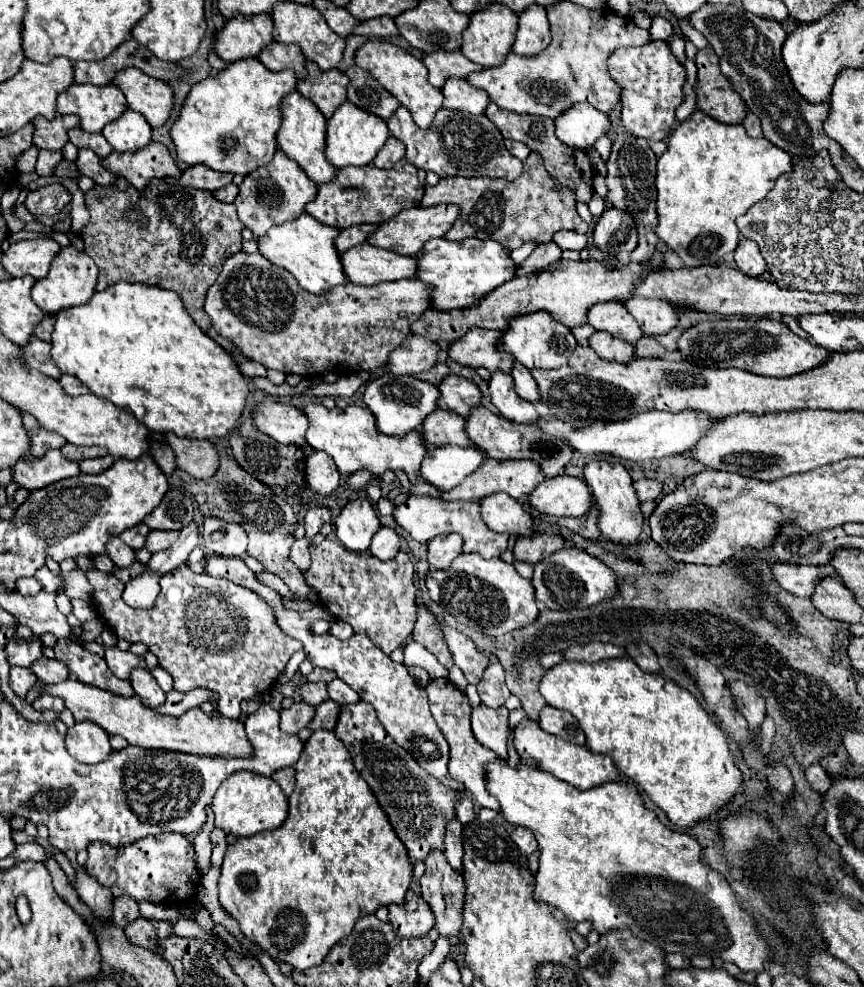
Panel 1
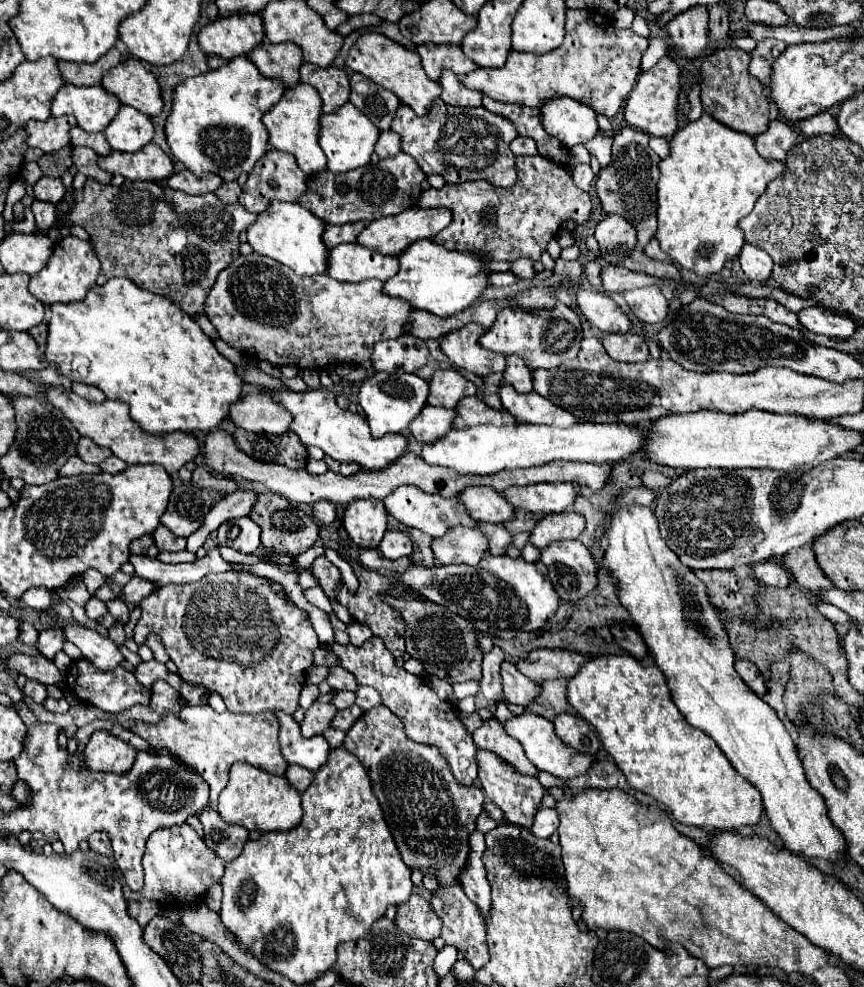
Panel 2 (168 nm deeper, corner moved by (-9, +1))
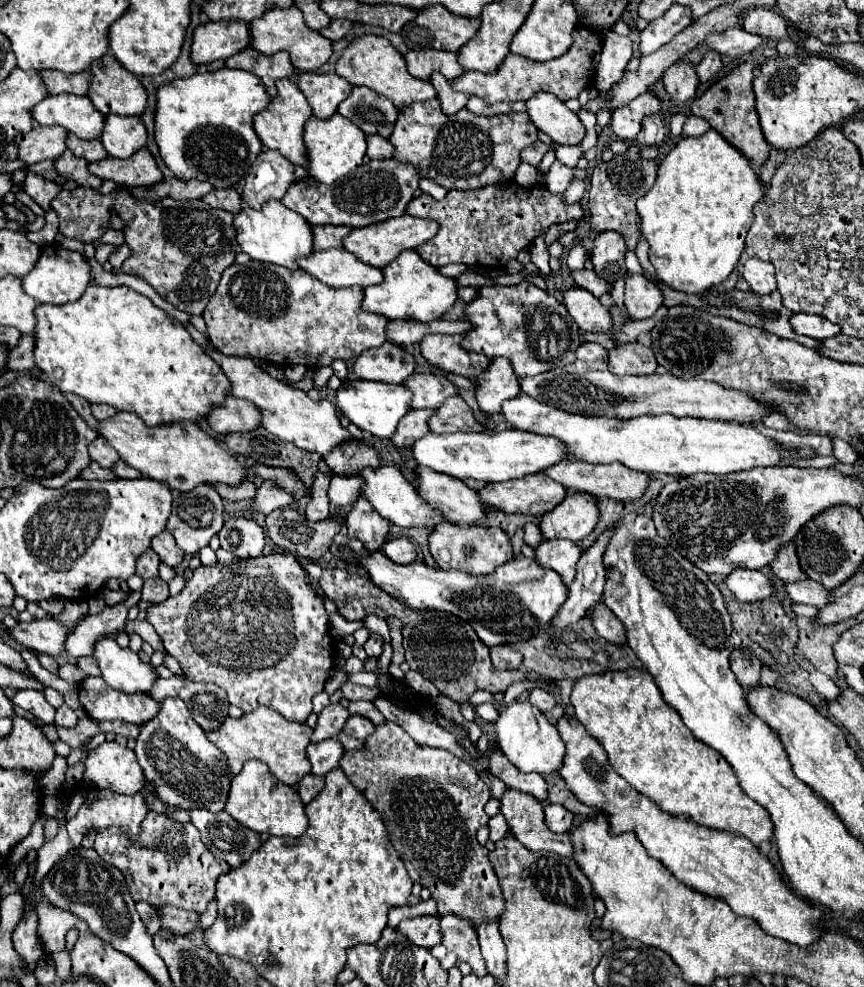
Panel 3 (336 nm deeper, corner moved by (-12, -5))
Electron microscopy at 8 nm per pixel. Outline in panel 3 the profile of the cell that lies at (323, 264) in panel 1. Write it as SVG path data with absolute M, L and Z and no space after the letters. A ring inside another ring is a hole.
M268 201L258 211L244 207L234 217L234 221L238 231L236 241L242 247L242 251L248 253L252 259L282 265L290 271L298 271L298 259L312 255L312 227L308 225L308 221L304 221L298 213L292 213L280 201Z

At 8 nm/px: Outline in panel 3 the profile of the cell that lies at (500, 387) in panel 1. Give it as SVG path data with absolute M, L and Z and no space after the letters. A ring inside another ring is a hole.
M518 395L502 405L506 421L522 431L552 435L560 439L574 459L588 463L622 463L628 469L644 473L694 475L694 473L734 473L766 465L780 465L784 459L812 459L816 451L810 447L790 449L762 435L752 425L732 425L724 421L672 417L672 415L642 415L636 419L606 419L572 415L548 407L528 395Z

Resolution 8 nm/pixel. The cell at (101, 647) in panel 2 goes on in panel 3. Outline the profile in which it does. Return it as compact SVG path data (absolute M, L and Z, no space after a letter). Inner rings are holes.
M102 637L100 641L96 641L92 657L98 661L102 679L114 689L126 693L148 693L156 679L152 665L142 663L130 649L120 649L114 637Z

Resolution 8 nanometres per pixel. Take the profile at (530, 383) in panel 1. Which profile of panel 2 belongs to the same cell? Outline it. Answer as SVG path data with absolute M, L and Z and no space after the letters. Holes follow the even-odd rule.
M507 355L507 367L503 371L503 381L499 383L499 387L503 385L511 385L517 393L529 393L533 387L533 377L531 371L525 367L523 359L517 355Z

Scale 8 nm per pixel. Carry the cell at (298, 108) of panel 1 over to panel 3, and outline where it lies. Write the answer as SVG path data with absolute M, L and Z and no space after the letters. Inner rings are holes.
M278 79L276 87L278 95L270 101L268 109L260 111L254 117L254 131L264 147L280 151L288 161L308 171L308 149L304 149L304 121L312 117L312 109L308 105L308 99L304 97L304 93L300 93L298 85L292 79Z

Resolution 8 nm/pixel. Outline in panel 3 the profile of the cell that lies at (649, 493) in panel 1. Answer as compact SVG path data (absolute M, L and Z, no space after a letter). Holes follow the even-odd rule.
M614 527L604 529L604 533L594 541L594 545L582 553L576 565L576 579L568 589L568 599L560 607L558 615L552 619L554 627L574 625L602 597L602 589L606 583L606 569L602 557L612 533Z

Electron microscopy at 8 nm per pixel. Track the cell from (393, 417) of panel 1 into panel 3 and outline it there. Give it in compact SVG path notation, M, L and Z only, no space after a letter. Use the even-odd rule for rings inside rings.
M352 379L348 385L342 385L338 389L338 403L336 407L362 431L390 439L392 433L396 433L398 423L408 411L412 409L412 391L406 389L402 383L380 383L380 381L362 381L362 379Z

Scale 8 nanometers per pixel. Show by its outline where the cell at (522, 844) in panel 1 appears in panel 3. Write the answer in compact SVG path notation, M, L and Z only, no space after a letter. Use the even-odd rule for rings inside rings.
M546 803L544 807L544 813L546 813L546 825L552 833L560 835L560 833L568 833L572 823L574 823L574 815L564 809L562 805L554 805L554 803Z

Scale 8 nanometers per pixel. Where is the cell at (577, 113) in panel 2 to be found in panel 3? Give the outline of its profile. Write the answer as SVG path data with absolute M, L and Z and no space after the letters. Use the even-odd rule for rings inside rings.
M536 93L532 101L526 101L526 109L536 129L550 135L558 145L578 145L586 135L578 115L550 93Z

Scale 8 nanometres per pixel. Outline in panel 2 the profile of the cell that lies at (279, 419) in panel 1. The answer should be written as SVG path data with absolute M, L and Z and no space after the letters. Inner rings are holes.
M249 393L229 409L229 419L253 433L285 433L289 429L289 413L277 407L265 393Z

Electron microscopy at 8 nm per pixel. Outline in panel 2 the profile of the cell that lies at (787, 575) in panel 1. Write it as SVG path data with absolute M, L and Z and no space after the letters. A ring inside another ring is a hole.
M773 561L755 563L751 565L751 571L753 571L753 577L761 585L767 585L767 587L787 587L789 585L789 573Z

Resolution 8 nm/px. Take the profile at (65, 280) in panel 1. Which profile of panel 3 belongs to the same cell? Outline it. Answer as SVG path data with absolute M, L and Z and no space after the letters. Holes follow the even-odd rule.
M48 245L42 249L42 255L36 263L36 267L22 277L22 287L24 291L36 301L36 303L54 303L54 305L64 305L78 301L84 289L90 285L90 263L84 259L82 253L78 251L68 251L60 245Z

